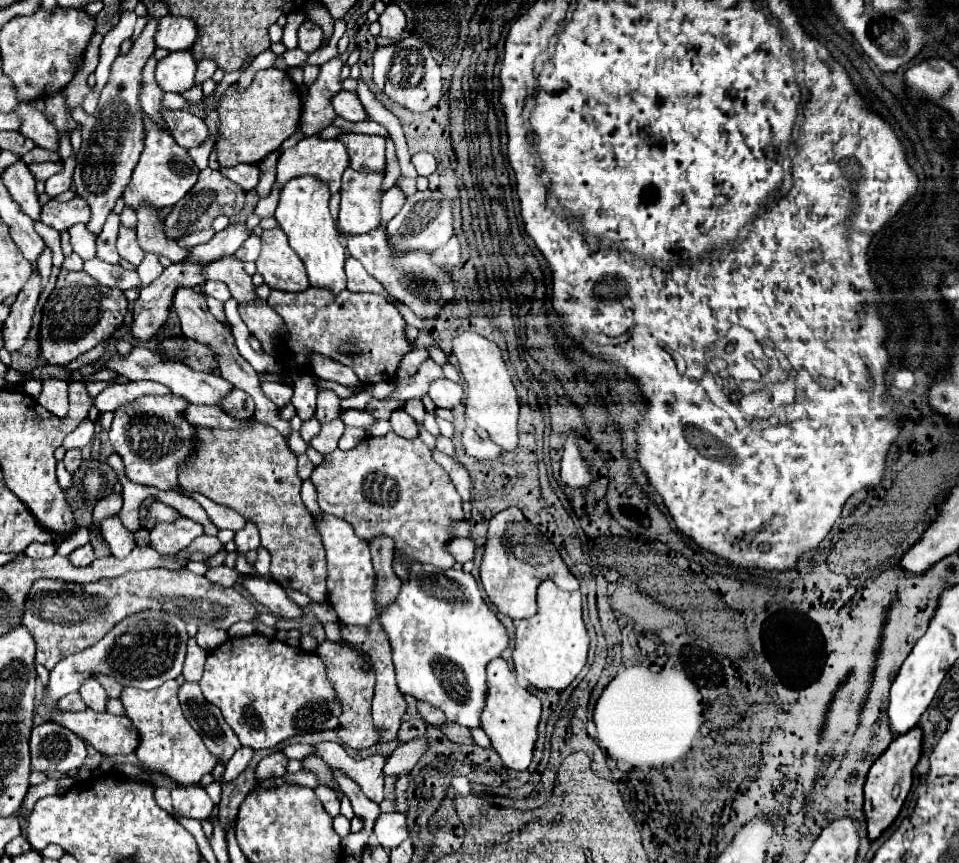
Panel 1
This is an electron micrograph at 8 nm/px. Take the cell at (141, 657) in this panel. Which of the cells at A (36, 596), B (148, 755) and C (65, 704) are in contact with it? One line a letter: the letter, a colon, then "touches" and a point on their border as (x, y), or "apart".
A: touches (115, 626)
B: touches (150, 689)
C: touches (65, 695)

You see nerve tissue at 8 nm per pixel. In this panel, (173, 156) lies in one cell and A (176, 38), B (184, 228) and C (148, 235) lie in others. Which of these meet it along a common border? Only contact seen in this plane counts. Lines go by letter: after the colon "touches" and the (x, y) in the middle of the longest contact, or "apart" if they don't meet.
A: apart
B: touches (184, 195)
C: touches (148, 206)

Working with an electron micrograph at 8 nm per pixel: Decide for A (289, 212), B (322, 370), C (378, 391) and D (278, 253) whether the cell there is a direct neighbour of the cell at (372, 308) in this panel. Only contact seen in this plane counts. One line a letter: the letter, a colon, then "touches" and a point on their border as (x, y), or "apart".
A: touches (328, 291)
B: touches (341, 363)
C: touches (380, 381)
D: touches (290, 291)

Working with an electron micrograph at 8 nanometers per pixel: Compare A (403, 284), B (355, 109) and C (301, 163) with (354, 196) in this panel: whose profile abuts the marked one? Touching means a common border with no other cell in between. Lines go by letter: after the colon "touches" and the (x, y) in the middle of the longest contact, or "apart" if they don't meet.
A: touches (364, 233)
B: apart
C: touches (340, 178)

